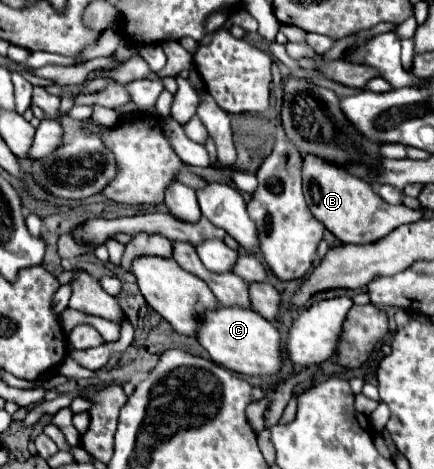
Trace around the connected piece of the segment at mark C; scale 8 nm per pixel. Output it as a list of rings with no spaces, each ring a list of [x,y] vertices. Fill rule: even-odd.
[[[218,306],[216,310],[208,310],[198,322],[196,338],[200,346],[210,354],[210,358],[234,372],[246,376],[262,376],[276,374],[282,364],[280,352],[280,334],[272,326],[272,322],[264,320],[258,312],[240,306]]]

